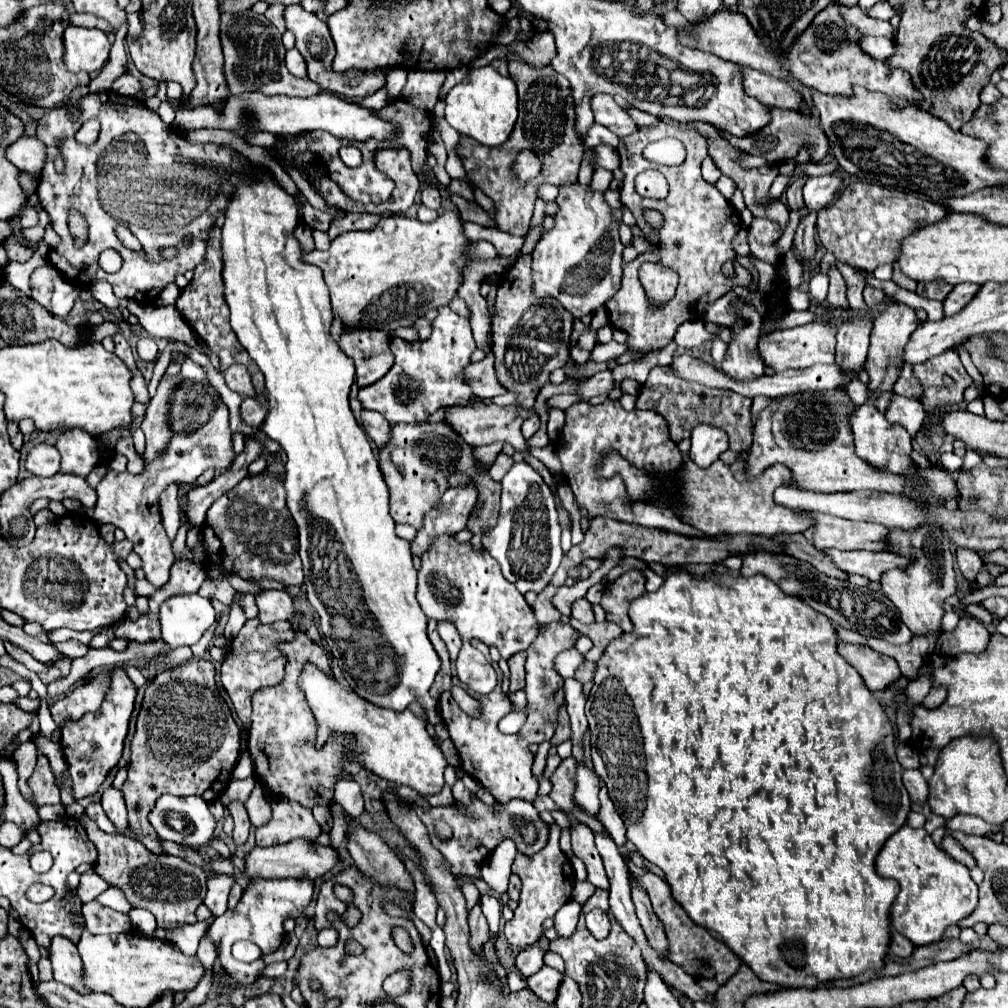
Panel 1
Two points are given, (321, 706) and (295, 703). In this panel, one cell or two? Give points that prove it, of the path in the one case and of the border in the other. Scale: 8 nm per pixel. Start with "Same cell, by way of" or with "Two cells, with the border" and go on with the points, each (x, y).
Two cells, with the border (304, 665), (298, 680), (298, 688), (303, 692), (304, 698), (306, 698), (306, 702), (310, 705), (312, 714), (314, 714), (314, 745)

